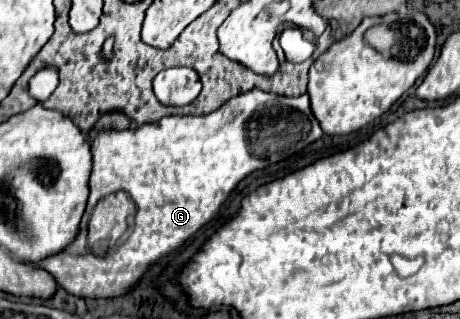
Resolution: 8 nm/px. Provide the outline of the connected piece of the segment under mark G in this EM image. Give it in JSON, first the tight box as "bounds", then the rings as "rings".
{"bounds":[41,90,323,298],"rings":[[[251,90],[247,94],[235,96],[225,102],[219,110],[205,116],[165,116],[155,124],[143,124],[129,130],[105,130],[95,140],[91,140],[93,150],[93,172],[91,172],[91,196],[87,202],[85,214],[91,214],[93,206],[107,194],[125,190],[137,204],[137,226],[123,246],[107,256],[95,256],[87,246],[87,226],[81,224],[79,238],[67,246],[61,254],[49,256],[41,262],[41,268],[53,274],[57,284],[73,296],[83,298],[119,298],[133,290],[133,286],[143,278],[153,262],[167,256],[169,252],[181,248],[199,228],[211,222],[219,208],[225,204],[227,196],[235,186],[247,178],[251,172],[267,168],[291,148],[301,152],[305,146],[313,144],[323,136],[323,130],[317,118],[311,112],[309,96],[299,98],[267,94],[263,90]]]}

